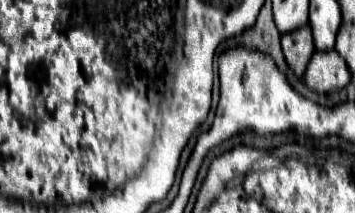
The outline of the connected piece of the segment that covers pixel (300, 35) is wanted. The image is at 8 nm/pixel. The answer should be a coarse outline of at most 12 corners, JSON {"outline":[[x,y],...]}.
{"outline":[[310,27],[282,35],[288,67],[302,77],[314,53]]}

